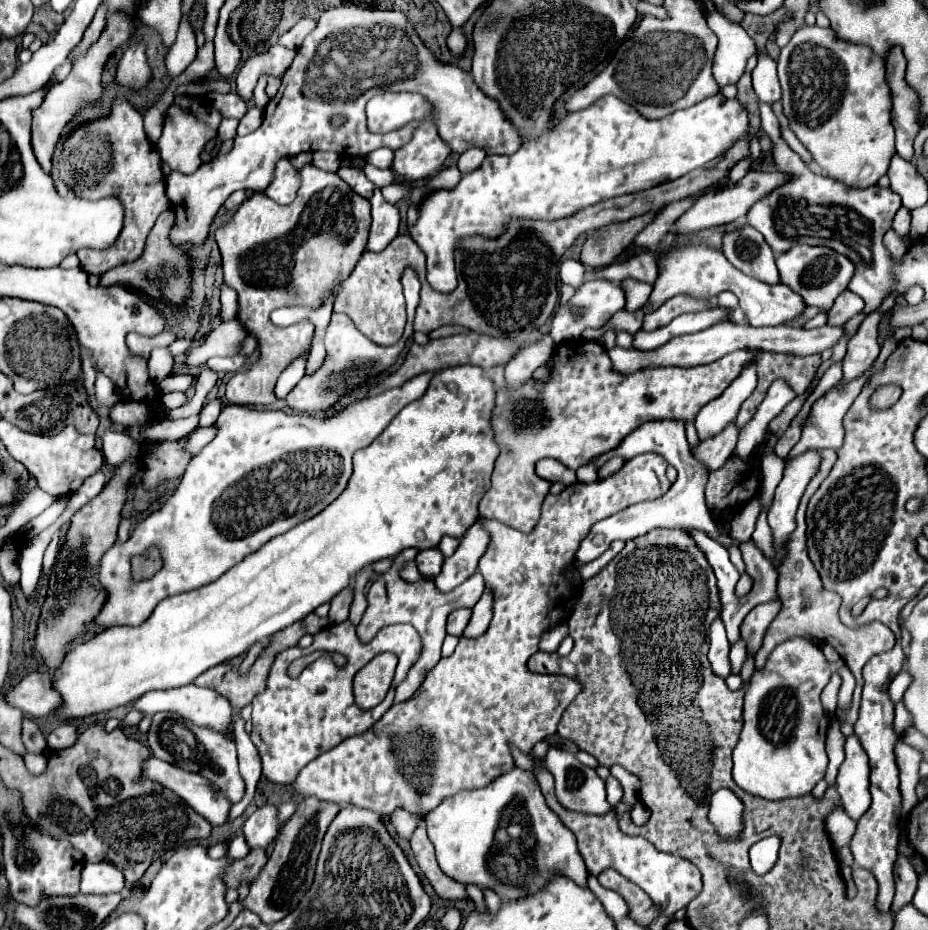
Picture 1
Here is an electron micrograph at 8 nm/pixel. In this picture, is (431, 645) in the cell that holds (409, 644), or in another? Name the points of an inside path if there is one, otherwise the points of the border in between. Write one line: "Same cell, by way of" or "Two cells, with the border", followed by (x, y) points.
Two cells, with the border (370, 641), (384, 626), (392, 624), (406, 623), (412, 625), (417, 630), (421, 638), (421, 652), (416, 663), (409, 671), (408, 679), (401, 683)

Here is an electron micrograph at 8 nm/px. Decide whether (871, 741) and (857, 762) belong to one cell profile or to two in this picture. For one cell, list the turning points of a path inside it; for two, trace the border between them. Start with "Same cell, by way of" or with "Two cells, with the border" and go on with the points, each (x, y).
Two cells, with the border (854, 735), (858, 737), (862, 748), (864, 748), (868, 755), (871, 770), (869, 777), (871, 804), (866, 813), (856, 821)

